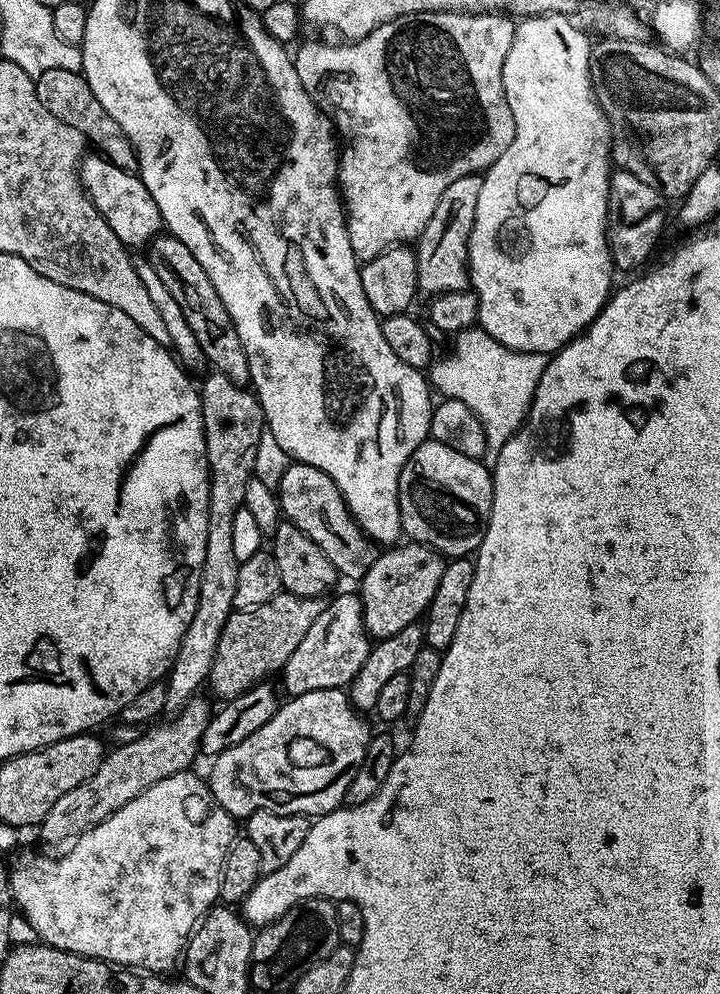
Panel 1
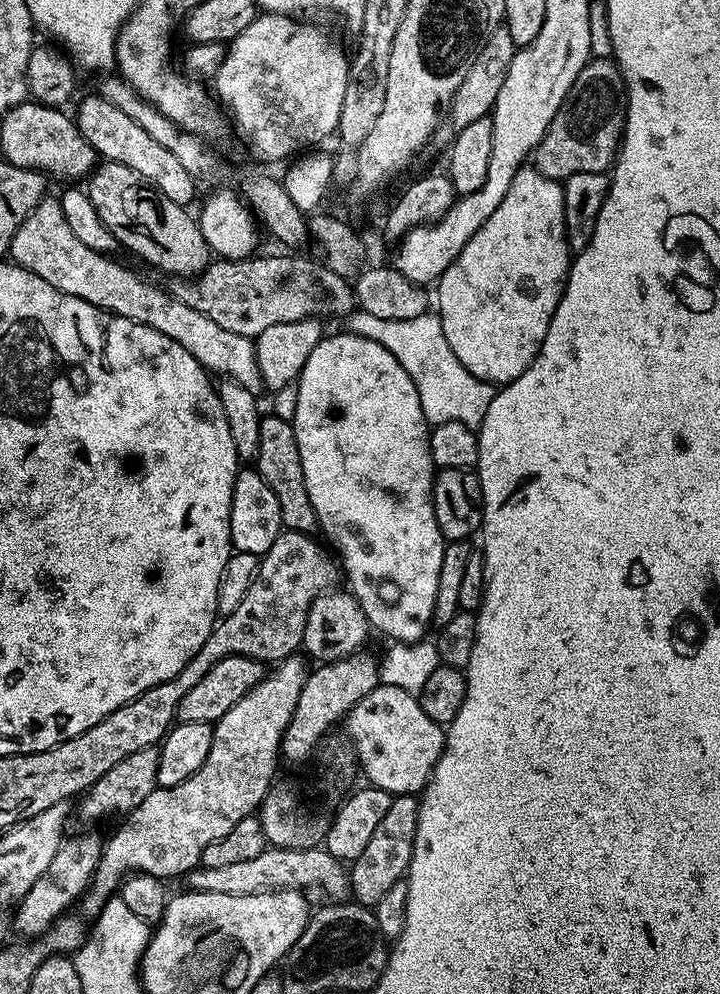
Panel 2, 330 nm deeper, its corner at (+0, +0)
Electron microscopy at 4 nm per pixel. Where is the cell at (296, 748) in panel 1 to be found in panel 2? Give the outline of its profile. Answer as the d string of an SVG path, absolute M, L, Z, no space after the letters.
M379 684L362 702L358 702L342 721L356 747L359 771L374 788L391 792L393 796L423 793L432 777L434 766L444 749L445 729L422 710L413 693L398 686Z

